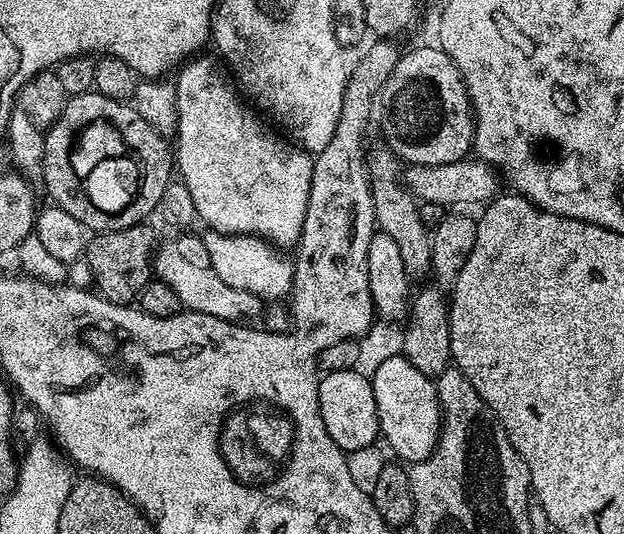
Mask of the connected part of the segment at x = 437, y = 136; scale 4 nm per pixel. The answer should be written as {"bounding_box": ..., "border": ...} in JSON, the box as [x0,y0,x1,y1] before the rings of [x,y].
{"bounding_box":[380,45,474,166],"border":[[[437,45],[418,46],[415,50],[410,50],[399,57],[396,68],[392,68],[392,72],[386,77],[382,83],[380,91],[380,106],[382,102],[382,134],[386,137],[385,149],[390,151],[395,158],[410,166],[419,166],[420,164],[452,164],[453,162],[463,161],[471,153],[472,143],[474,140],[474,127],[472,125],[472,111],[470,109],[470,100],[466,97],[466,86],[462,83],[460,72],[456,68],[456,64],[452,64],[452,60]]]}

